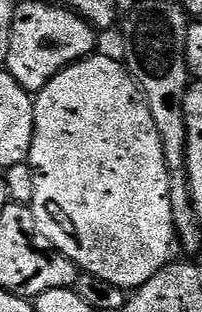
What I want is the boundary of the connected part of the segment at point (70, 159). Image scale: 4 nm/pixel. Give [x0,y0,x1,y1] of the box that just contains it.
[27,52,177,292]

